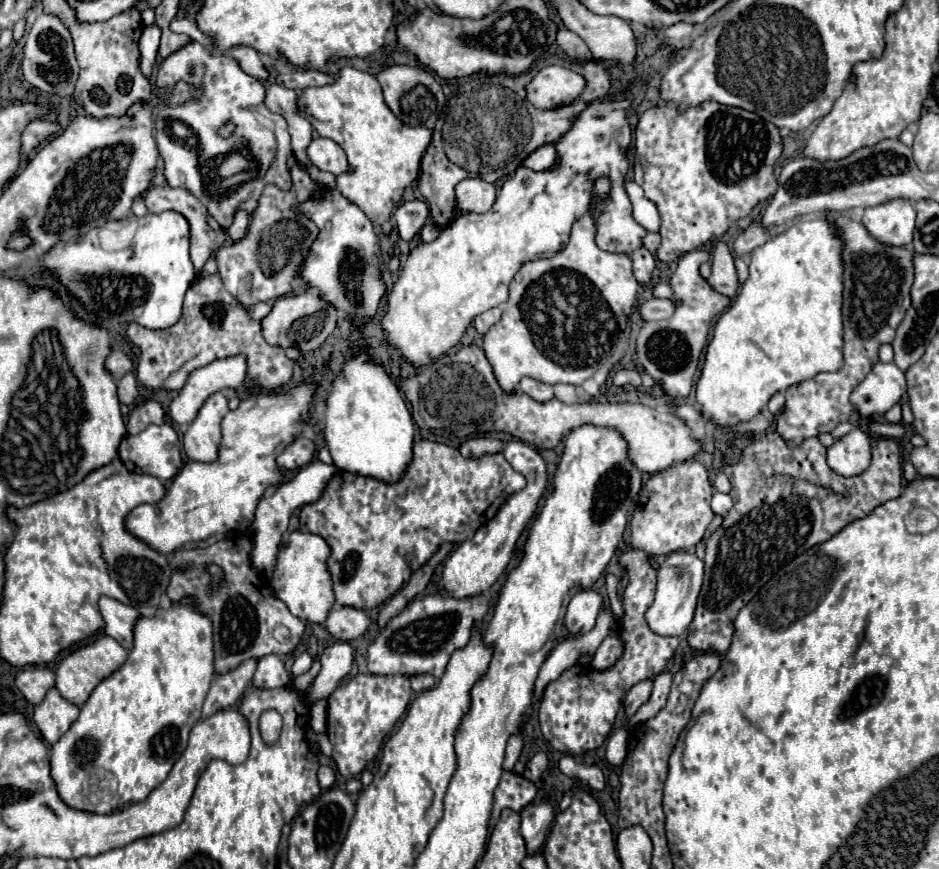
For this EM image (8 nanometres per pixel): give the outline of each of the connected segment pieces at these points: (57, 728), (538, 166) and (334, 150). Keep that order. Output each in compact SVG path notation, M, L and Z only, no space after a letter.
M52 687L46 693L44 701L40 705L36 705L36 709L34 709L34 721L36 721L42 737L50 745L56 743L70 729L72 721L76 721L78 715L80 715L80 707L70 703L68 699L64 699L56 687Z
M540 145L540 149L536 149L536 153L530 153L524 159L522 167L528 167L532 171L546 171L554 165L554 161L556 161L554 145Z
M324 137L312 139L306 153L308 153L308 159L312 161L312 165L316 165L322 171L330 171L334 175L352 171L344 149L338 143L334 143L332 139L324 139Z

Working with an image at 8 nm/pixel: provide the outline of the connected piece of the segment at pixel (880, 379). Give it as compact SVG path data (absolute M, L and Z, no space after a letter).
M878 361L852 391L852 403L864 417L884 415L906 393L906 377L894 363Z

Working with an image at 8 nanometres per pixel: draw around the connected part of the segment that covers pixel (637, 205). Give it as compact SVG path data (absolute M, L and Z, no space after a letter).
M626 179L626 191L632 201L632 213L634 213L636 223L640 223L646 231L658 231L660 229L660 213L656 209L656 203L648 201L644 197L644 191L640 189L640 185L636 185L630 179Z

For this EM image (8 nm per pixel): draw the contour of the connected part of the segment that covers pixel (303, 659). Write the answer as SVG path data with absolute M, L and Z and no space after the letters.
M302 653L300 657L296 657L296 661L294 661L294 665L292 665L292 675L296 677L296 675L306 673L306 671L310 669L310 665L312 665L312 657L310 657L308 653Z

